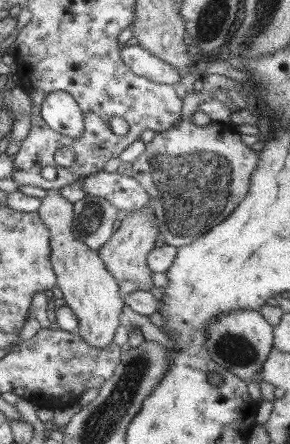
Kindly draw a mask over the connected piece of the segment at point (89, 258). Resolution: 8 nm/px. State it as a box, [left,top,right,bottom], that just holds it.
[38,191,124,348]

